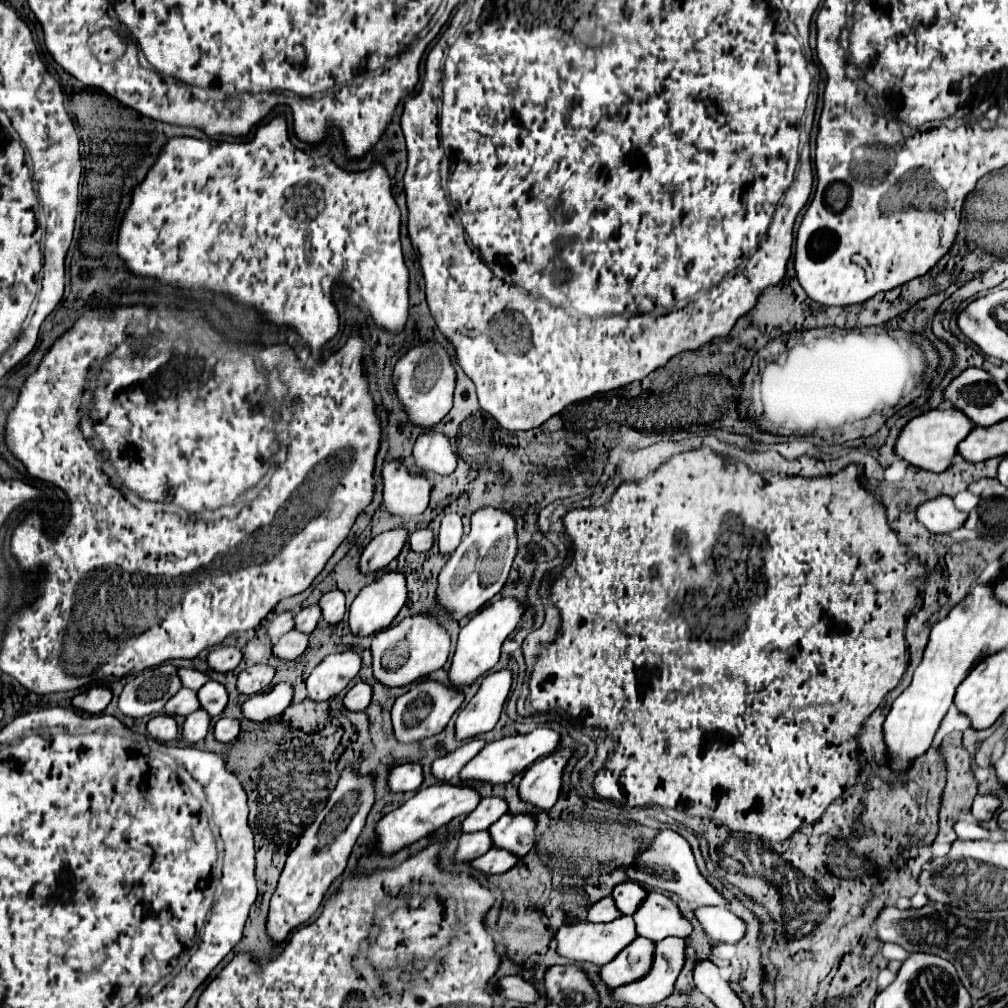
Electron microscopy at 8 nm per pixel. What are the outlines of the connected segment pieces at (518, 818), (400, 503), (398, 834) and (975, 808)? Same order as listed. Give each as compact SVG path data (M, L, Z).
M504 814L490 826L496 848L526 856L536 842L536 818L532 814Z
M388 460L382 470L384 506L392 514L418 516L428 508L430 482L426 474L410 474L400 460Z
M438 782L434 786L420 788L398 810L390 812L388 816L384 816L380 820L380 824L376 828L376 834L378 834L378 850L382 850L384 854L398 852L406 844L412 844L416 840L428 836L436 828L444 826L452 818L456 818L460 814L470 814L478 806L478 802L480 802L480 794L474 788L470 788L470 786L452 786L452 784L446 784L446 782Z
M978 794L972 804L972 816L978 822L990 820L990 816L998 812L998 808L1000 808L1000 798L996 794Z

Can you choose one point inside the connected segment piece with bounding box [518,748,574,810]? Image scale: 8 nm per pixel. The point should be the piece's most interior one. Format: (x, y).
(541, 784)

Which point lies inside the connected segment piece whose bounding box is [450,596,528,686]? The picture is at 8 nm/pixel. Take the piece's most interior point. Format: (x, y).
(478, 649)

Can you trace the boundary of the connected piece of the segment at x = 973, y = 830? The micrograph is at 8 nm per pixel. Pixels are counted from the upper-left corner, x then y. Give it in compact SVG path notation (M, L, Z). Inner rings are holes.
M956 823L954 830L958 838L962 840L985 840L989 838L988 832L978 823Z

